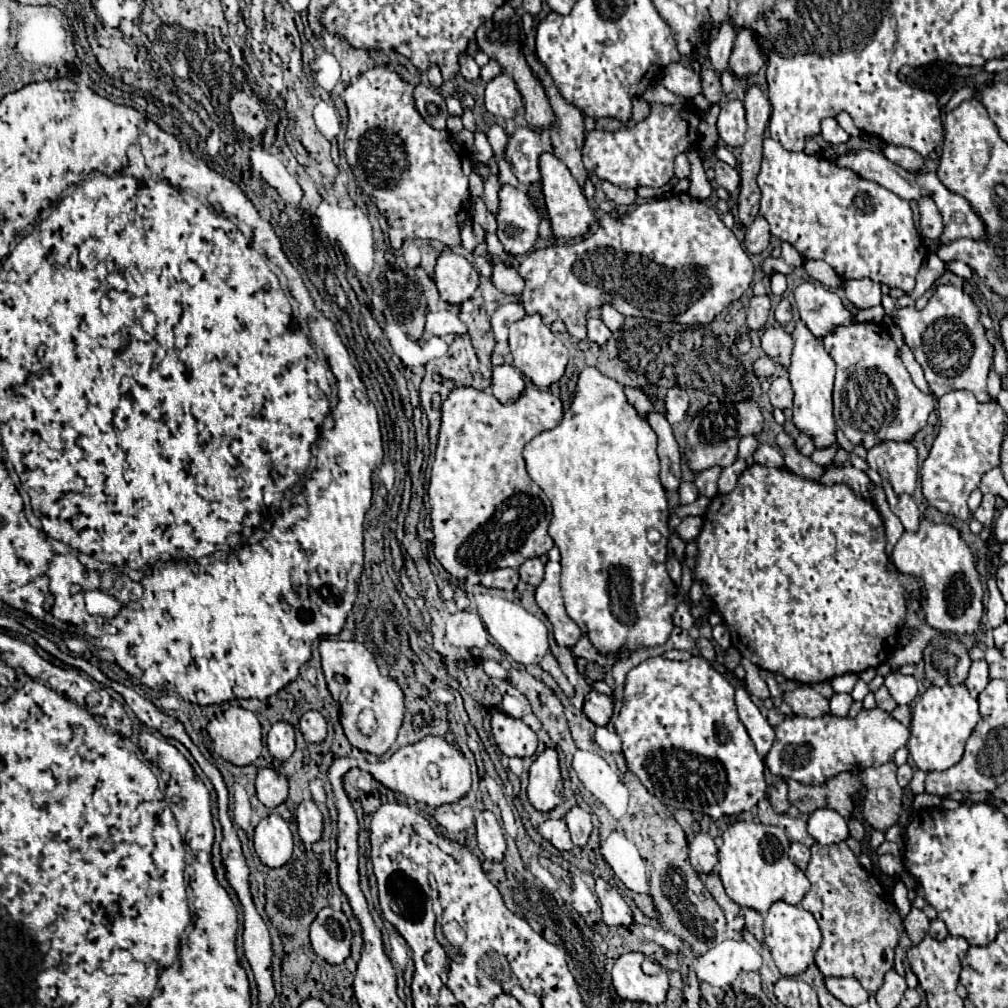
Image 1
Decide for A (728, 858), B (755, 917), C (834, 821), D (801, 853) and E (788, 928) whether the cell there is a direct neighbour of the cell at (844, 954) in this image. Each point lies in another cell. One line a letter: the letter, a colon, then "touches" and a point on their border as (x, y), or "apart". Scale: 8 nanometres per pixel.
A: touches (810, 885)
B: apart
C: touches (829, 844)
D: touches (809, 858)
E: touches (818, 928)

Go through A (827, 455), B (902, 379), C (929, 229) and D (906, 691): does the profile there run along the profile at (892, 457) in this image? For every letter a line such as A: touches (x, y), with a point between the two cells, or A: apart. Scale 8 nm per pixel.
A: apart
B: touches (888, 440)
C: apart
D: apart

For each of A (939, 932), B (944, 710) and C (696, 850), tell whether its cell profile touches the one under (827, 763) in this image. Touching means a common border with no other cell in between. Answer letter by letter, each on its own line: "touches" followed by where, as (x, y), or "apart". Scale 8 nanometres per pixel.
A: apart
B: touches (908, 737)
C: apart

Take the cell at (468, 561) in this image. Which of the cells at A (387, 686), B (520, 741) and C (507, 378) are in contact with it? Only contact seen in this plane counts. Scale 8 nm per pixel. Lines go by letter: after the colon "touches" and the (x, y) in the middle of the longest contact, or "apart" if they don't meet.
A: apart
B: apart
C: touches (506, 403)

